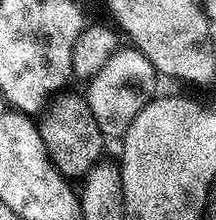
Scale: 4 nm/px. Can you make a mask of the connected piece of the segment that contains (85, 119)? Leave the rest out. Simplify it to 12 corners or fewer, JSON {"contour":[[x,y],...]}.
{"contour":[[56,94],[37,126],[53,166],[79,181],[105,137],[82,94]]}

